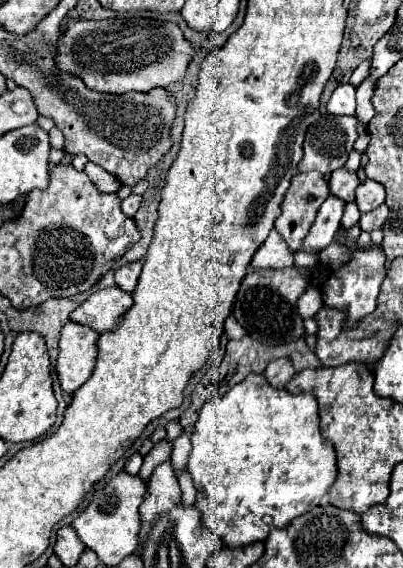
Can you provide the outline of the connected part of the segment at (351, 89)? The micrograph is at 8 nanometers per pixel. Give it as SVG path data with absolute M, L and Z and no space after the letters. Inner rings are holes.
M339 85L327 103L327 111L335 115L355 113L355 85Z

